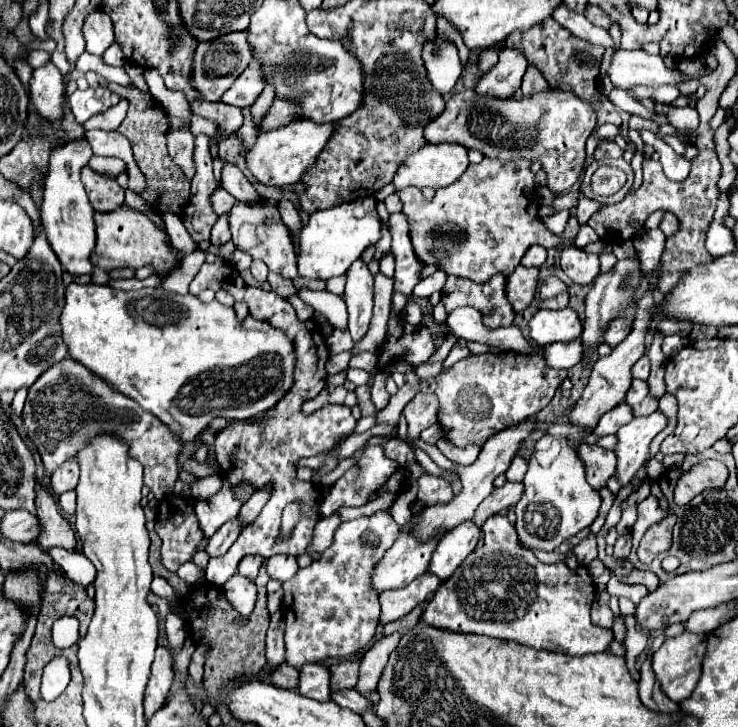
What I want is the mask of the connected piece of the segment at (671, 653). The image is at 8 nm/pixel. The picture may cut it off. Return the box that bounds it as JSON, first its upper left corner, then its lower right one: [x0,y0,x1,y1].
[653,632,707,704]

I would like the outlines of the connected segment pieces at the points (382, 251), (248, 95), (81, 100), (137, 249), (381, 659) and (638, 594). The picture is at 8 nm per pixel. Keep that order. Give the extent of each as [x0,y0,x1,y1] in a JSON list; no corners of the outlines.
[[373,220,392,261],[221,58,265,108],[67,90,121,124],[91,206,179,274],[355,632,401,694],[606,571,647,604]]

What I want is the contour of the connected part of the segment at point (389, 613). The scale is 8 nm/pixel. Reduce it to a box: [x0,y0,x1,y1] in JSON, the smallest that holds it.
[379,572,441,624]

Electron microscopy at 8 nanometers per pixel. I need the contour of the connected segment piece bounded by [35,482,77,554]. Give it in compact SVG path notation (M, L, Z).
M37 482L37 516L39 516L39 548L47 554L51 548L65 548L69 552L77 550L77 538L71 530L71 524L59 514L53 494Z

